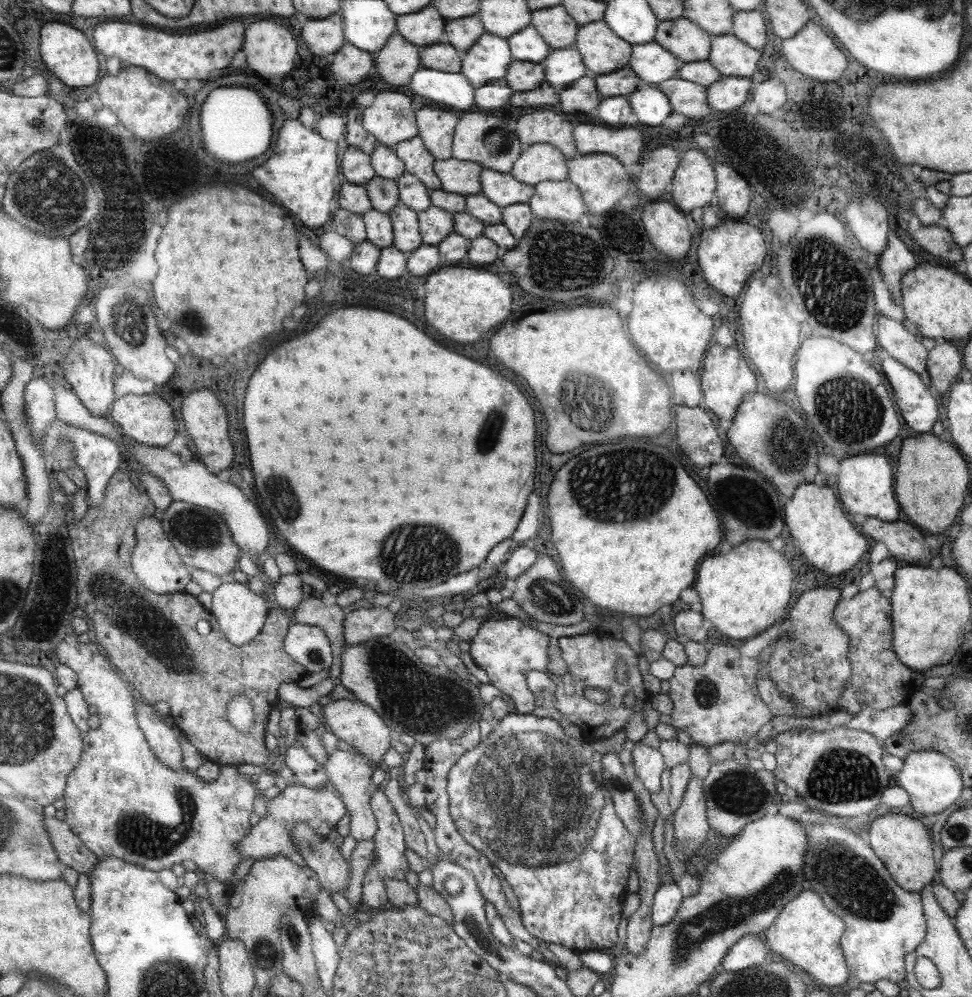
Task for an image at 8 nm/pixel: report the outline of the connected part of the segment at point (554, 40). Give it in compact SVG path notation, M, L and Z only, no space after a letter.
M563 5L534 10L530 17L530 25L538 29L551 50L574 46L579 24Z

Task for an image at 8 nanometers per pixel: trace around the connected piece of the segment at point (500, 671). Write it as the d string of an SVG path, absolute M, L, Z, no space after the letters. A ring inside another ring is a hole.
M507 617L505 620L488 620L483 622L475 637L468 642L469 655L473 663L483 670L489 678L489 684L513 701L517 714L529 714L535 707L534 694L526 685L529 671L547 673L546 664L550 662L548 647L551 639L520 620Z

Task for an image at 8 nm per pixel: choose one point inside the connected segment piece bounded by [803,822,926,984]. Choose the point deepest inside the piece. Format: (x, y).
(884, 922)

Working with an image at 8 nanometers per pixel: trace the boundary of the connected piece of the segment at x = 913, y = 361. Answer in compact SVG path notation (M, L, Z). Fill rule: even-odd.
M879 315L879 346L882 354L893 357L907 368L913 369L923 380L929 384L929 376L921 374L925 372L925 356L929 354L921 346L919 340L915 340L913 334L907 334L905 328L901 328L902 322L891 320L889 317Z

